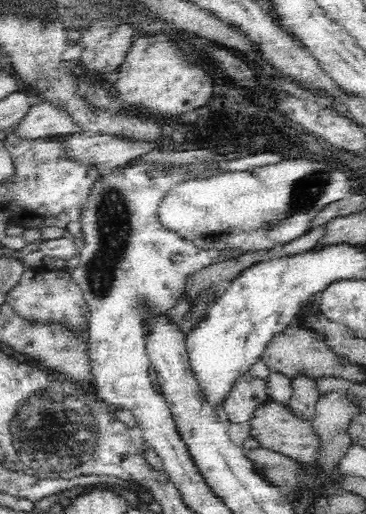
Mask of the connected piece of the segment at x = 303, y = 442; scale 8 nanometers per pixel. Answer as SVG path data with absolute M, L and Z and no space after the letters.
M267 400L256 406L248 421L250 421L250 438L254 438L258 446L289 456L300 464L311 464L315 460L312 454L316 454L319 441L312 431L312 426L296 418L288 405L280 405L272 400Z

